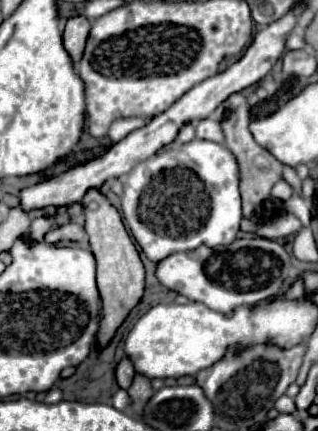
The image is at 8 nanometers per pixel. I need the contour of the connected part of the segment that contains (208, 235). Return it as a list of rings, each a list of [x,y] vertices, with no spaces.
[[[205,140],[159,150],[149,160],[139,162],[123,178],[123,216],[133,238],[151,262],[161,262],[173,252],[193,250],[201,244],[207,244],[209,248],[231,244],[237,238],[241,222],[239,166],[235,156],[223,144]]]

